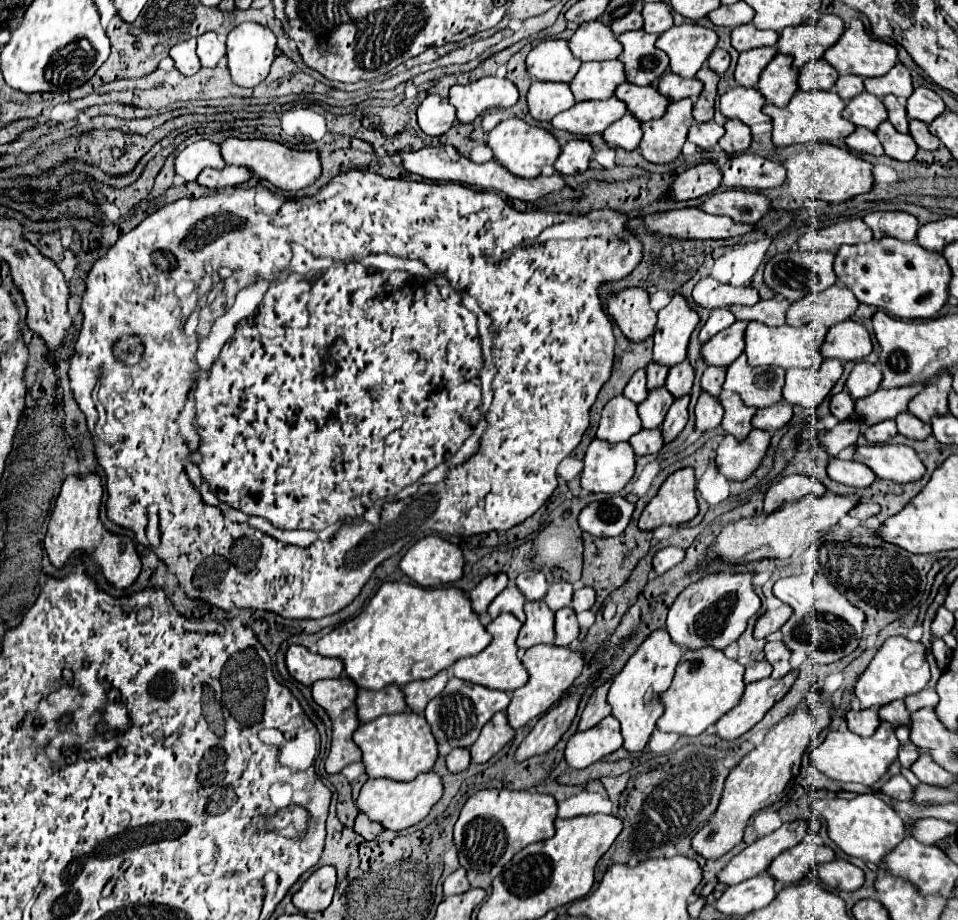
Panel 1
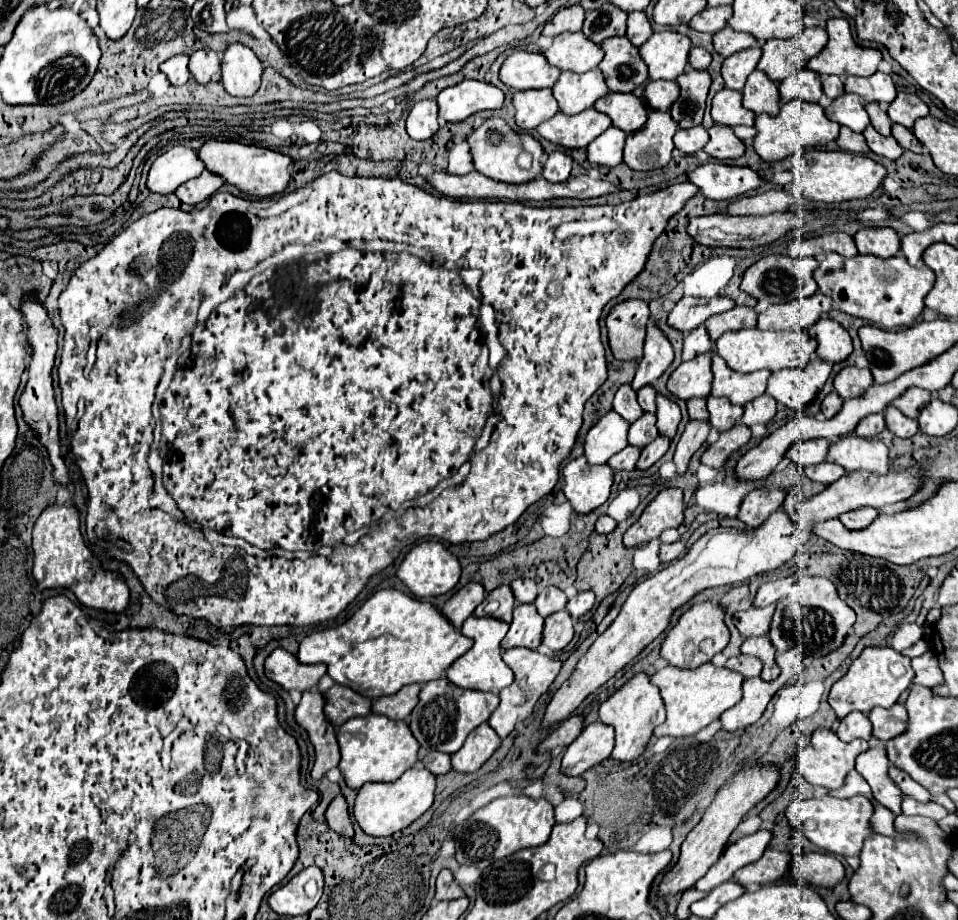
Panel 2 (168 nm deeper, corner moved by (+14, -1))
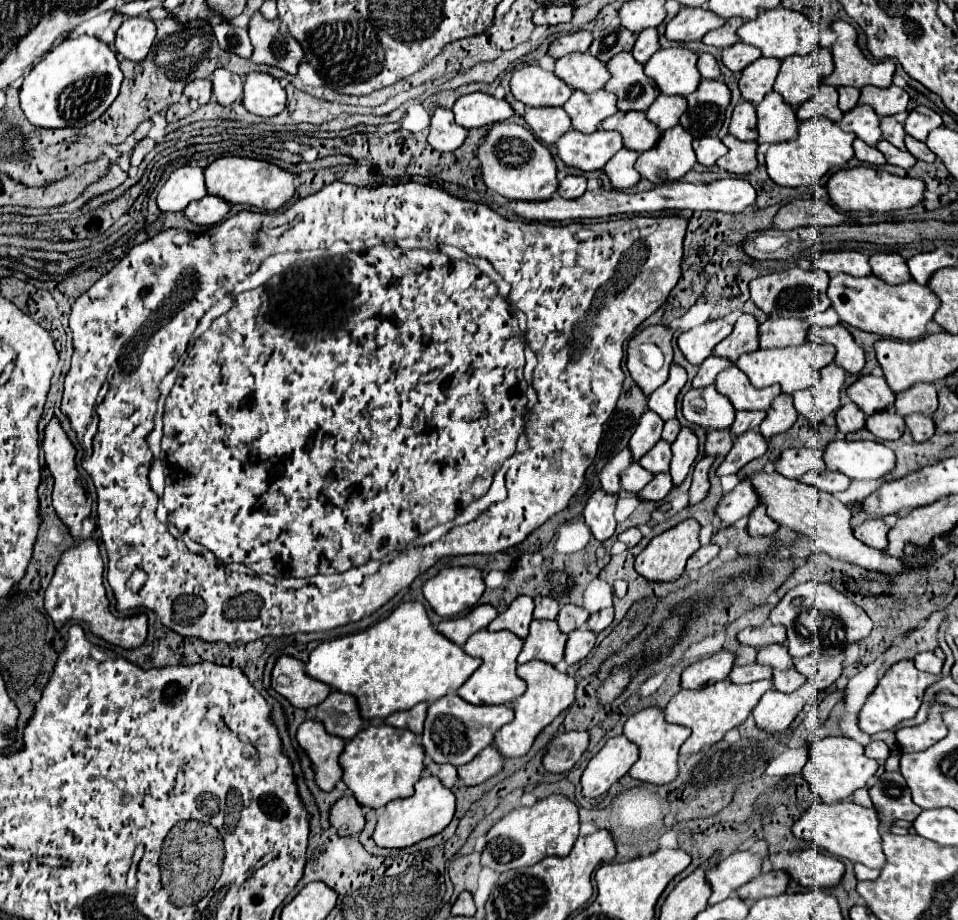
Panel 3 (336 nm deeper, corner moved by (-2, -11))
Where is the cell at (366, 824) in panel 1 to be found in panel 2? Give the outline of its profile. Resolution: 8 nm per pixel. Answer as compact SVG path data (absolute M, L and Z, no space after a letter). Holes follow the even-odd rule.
M338 794L328 810L326 810L326 824L330 826L330 830L342 834L342 836L348 836L352 838L354 834L354 828L352 828L352 822L350 822L350 816L348 816L348 804L346 804L346 798L342 794Z

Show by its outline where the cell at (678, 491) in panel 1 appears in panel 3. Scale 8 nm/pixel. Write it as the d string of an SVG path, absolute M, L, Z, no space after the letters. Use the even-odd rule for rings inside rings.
M692 518L658 534L636 558L636 572L646 580L676 580L686 560L700 548L700 524Z

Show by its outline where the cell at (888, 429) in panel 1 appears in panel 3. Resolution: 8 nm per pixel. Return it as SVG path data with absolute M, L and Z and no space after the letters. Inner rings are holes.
M884 410L866 418L866 428L880 440L898 440L904 432L904 418L896 412Z

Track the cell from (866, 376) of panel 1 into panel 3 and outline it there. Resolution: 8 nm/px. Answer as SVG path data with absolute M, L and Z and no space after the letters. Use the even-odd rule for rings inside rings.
M860 376L852 386L846 388L846 396L866 414L872 416L880 410L886 410L894 404L894 392L888 388L884 378L878 376Z

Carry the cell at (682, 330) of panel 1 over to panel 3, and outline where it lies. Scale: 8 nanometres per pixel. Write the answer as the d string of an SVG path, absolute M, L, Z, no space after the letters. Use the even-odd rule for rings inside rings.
M672 362L668 382L664 382L660 388L656 388L656 392L650 394L648 408L656 412L662 420L674 418L676 416L676 396L680 394L684 384L686 384L686 370L680 364Z

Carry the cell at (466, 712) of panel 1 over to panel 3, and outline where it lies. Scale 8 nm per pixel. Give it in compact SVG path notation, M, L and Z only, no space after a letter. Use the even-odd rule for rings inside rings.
M450 692L448 696L442 696L440 700L432 702L428 708L428 718L424 722L424 734L422 734L422 746L426 754L440 764L452 764L462 766L474 760L486 746L494 742L494 734L508 724L514 718L514 710L508 704L470 704L462 700L458 694Z

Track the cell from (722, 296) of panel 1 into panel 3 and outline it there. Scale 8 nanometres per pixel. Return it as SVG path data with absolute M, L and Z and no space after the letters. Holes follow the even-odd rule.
M724 318L708 320L688 332L682 332L678 336L678 346L688 362L702 364L714 350L714 346L726 338L732 332L732 324L728 324Z

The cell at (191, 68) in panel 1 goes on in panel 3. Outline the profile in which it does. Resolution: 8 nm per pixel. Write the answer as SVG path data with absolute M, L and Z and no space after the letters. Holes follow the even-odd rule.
M196 78L186 84L184 96L188 100L196 100L198 104L206 104L212 96L212 82L208 78Z

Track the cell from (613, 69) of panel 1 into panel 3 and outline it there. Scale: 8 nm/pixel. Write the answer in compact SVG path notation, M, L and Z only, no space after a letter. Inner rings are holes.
M604 88L590 94L574 90L570 100L564 104L564 110L572 118L572 128L584 134L594 132L604 118L618 112L616 96L612 96L612 92L606 92Z

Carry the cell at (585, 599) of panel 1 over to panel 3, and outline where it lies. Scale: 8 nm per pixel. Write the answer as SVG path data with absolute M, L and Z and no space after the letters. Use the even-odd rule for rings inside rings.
M604 608L604 610L600 610L600 612L590 614L590 618L588 618L586 624L588 624L588 628L590 628L594 634L598 634L598 632L602 632L604 628L608 628L612 620L614 620L614 608Z

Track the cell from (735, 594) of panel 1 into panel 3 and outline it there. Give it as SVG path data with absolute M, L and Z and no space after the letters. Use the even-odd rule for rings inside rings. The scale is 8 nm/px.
M720 648L712 656L690 664L682 672L682 688L694 690L694 688L702 688L706 684L728 678L728 674L734 666L734 660L736 660L734 652L730 652L726 648Z

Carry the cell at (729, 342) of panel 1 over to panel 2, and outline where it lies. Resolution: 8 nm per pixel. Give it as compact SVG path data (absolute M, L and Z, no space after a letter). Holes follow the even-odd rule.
M704 354L704 358L694 358L692 362L682 362L668 378L668 392L678 400L692 398L708 398L712 388L712 354Z

